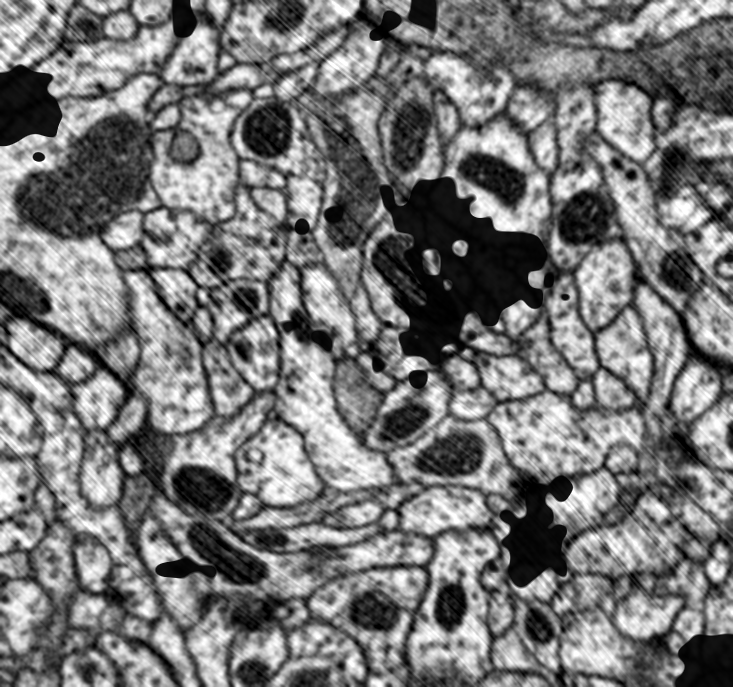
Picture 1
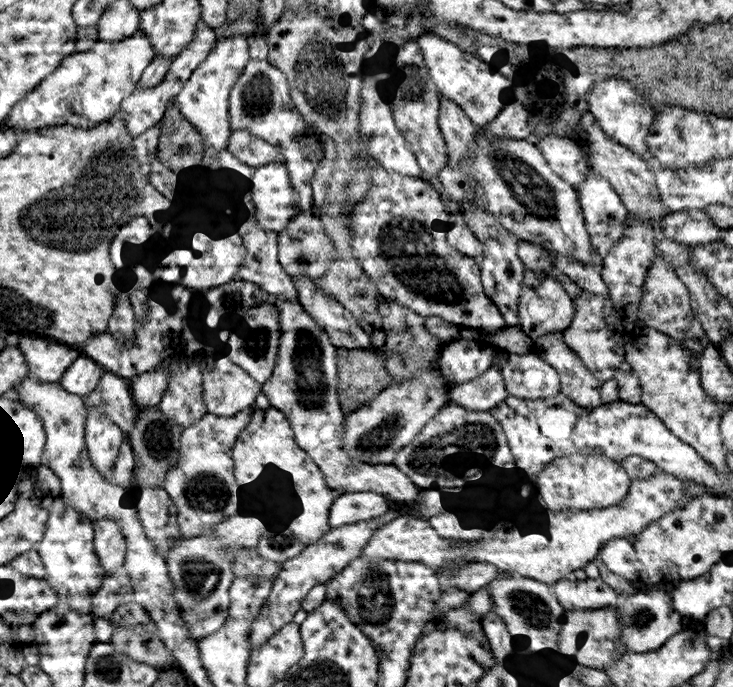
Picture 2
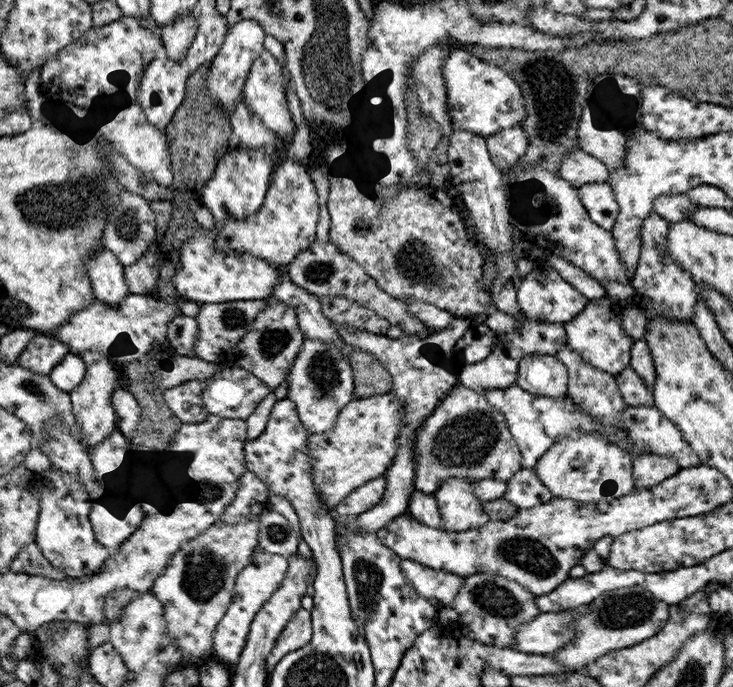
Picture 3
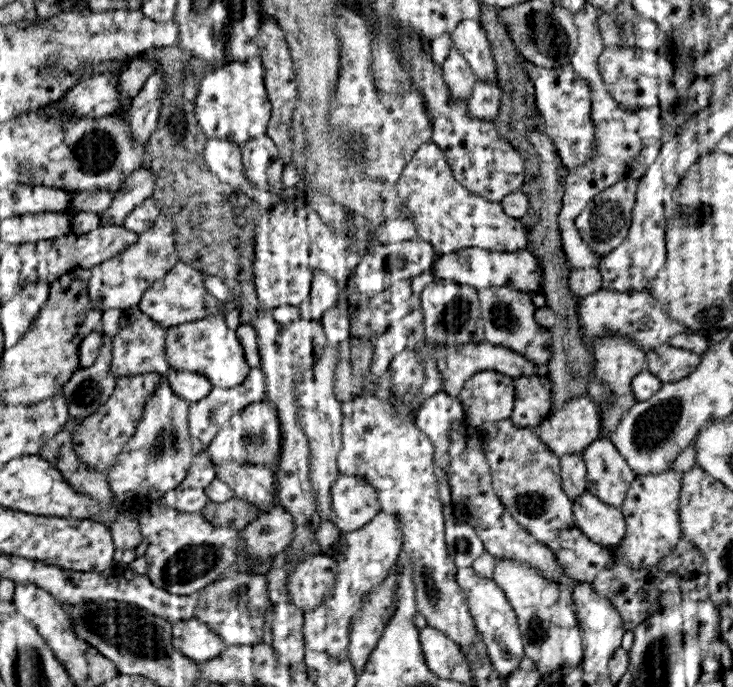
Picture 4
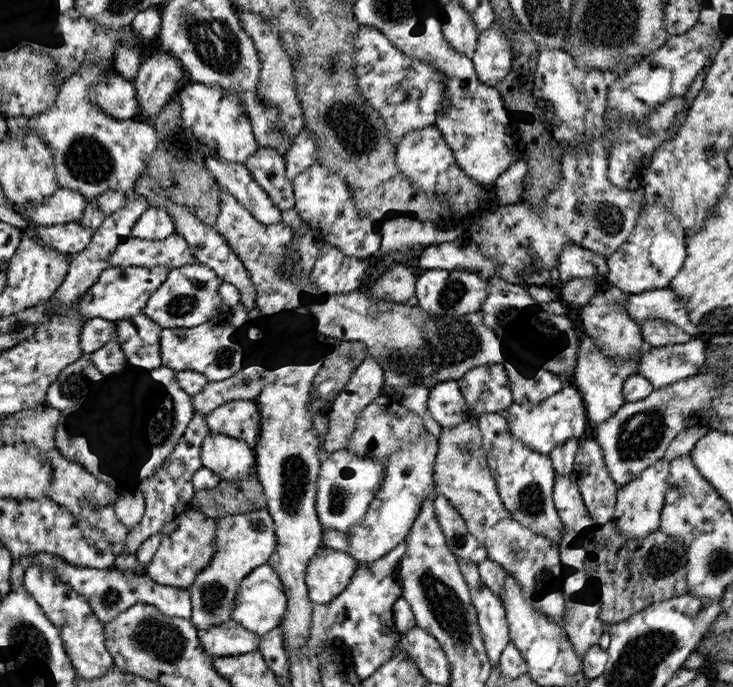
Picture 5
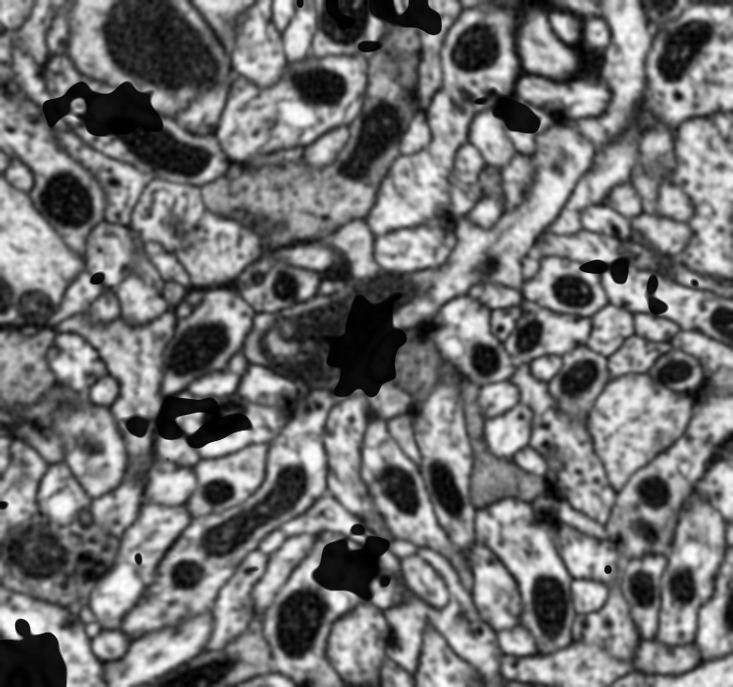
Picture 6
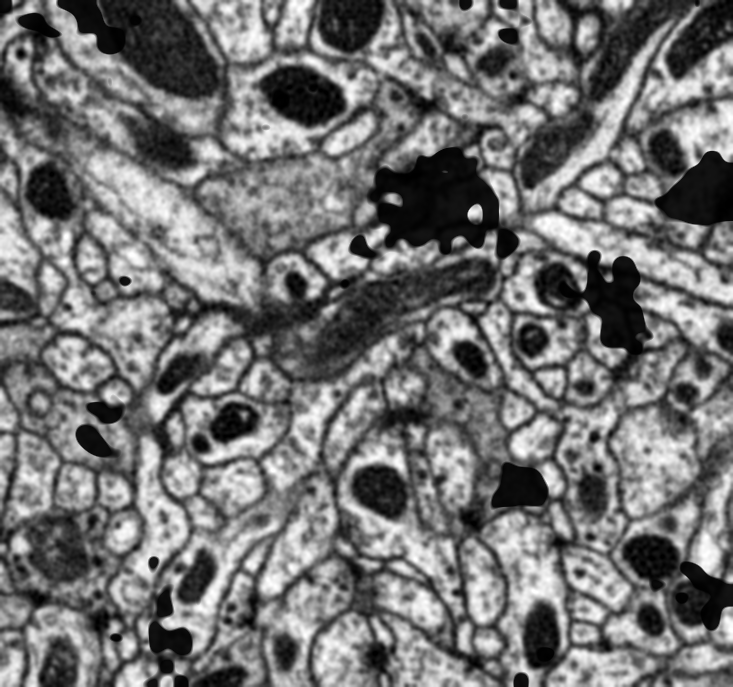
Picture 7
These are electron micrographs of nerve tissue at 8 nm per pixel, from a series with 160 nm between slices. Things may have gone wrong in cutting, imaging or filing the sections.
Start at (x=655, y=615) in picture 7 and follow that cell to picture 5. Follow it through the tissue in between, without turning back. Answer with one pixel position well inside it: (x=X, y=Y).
(x=107, y=592)

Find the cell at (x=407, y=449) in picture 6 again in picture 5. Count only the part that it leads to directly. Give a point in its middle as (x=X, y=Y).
(x=364, y=386)

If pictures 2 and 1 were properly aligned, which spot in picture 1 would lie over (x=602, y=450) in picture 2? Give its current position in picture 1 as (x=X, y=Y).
(x=593, y=448)

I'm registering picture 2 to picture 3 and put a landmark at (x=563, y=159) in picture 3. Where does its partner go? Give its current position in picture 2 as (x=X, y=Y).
(x=564, y=162)

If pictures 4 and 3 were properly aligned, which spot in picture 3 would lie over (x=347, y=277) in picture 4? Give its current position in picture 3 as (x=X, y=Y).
(x=387, y=282)

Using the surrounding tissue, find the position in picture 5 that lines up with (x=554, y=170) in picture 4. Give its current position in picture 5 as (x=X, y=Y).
(x=559, y=161)

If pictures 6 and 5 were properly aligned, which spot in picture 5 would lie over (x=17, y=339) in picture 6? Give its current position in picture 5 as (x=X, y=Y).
(x=728, y=344)

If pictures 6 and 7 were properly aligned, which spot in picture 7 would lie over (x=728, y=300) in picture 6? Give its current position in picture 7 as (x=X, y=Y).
(x=717, y=299)

